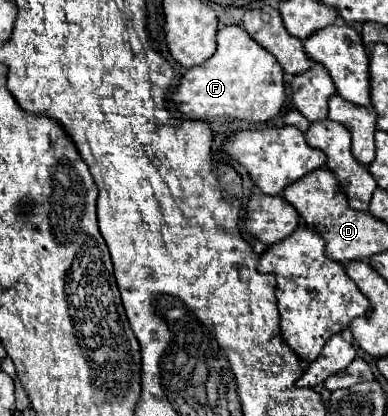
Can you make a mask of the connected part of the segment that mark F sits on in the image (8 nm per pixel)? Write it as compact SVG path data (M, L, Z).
M227 25L217 33L215 55L205 63L187 69L173 93L173 101L189 119L205 121L213 117L237 117L251 123L263 123L273 119L283 107L283 69L267 49L257 41L251 41L241 25Z

